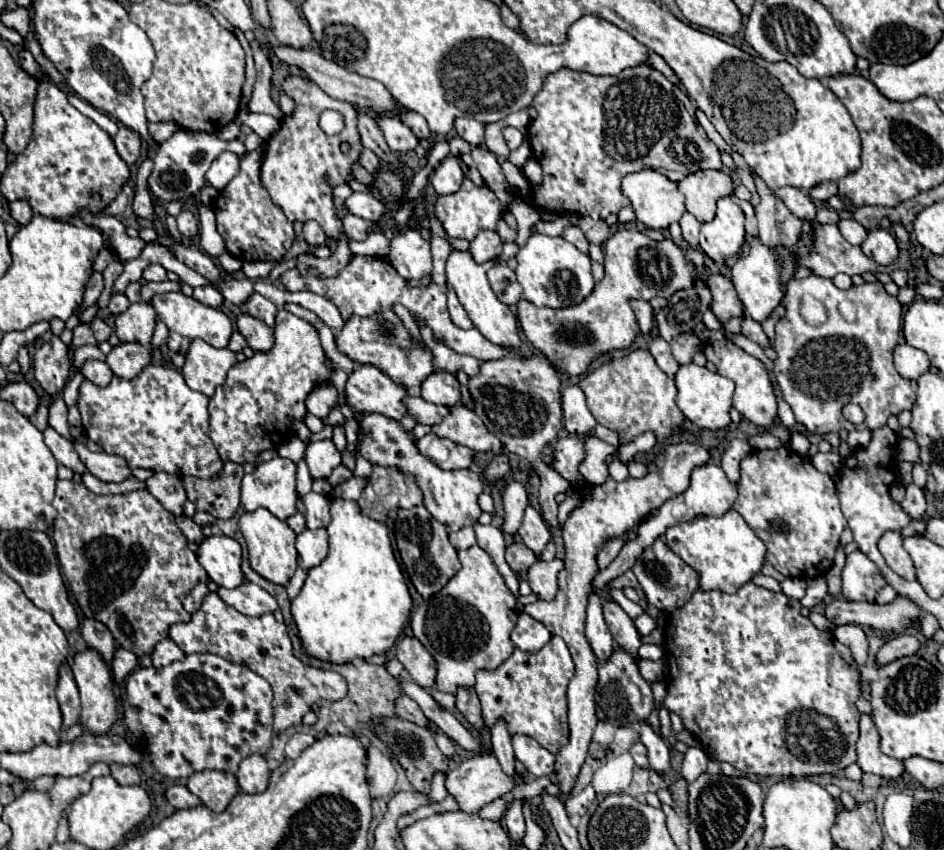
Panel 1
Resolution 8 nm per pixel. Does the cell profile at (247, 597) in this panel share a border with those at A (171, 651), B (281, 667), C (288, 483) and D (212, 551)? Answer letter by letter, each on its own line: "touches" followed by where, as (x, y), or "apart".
A: apart
B: touches (238, 610)
C: apart
D: touches (234, 587)

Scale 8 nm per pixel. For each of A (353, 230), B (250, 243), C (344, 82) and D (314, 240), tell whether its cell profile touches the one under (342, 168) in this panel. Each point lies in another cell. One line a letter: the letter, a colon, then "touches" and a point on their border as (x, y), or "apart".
A: touches (343, 226)
B: touches (268, 192)
C: touches (333, 96)
D: touches (319, 225)

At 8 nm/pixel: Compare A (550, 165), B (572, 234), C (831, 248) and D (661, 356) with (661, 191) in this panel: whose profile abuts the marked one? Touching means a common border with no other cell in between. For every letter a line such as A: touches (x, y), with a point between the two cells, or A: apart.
A: touches (625, 176)
B: apart
C: apart
D: apart

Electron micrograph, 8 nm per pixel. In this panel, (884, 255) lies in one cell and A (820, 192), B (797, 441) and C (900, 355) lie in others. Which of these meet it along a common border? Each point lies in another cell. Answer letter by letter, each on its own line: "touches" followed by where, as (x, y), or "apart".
A: apart
B: apart
C: apart

